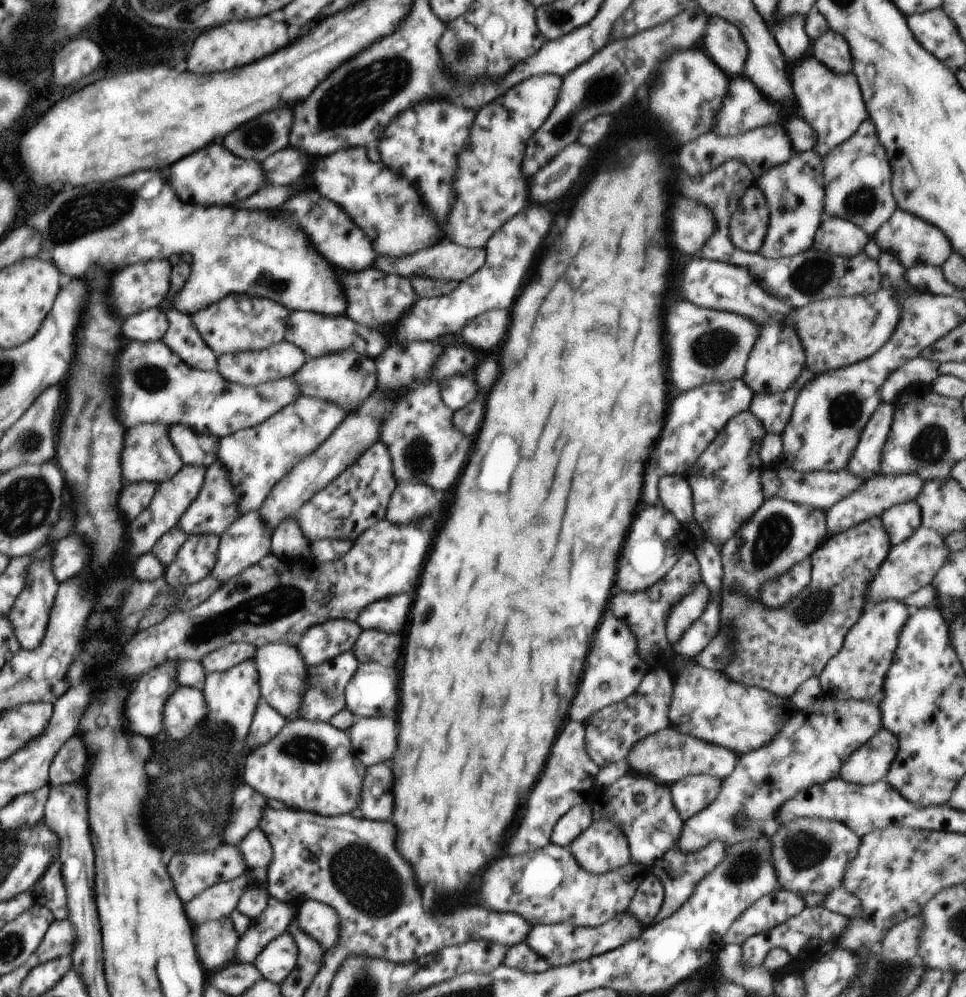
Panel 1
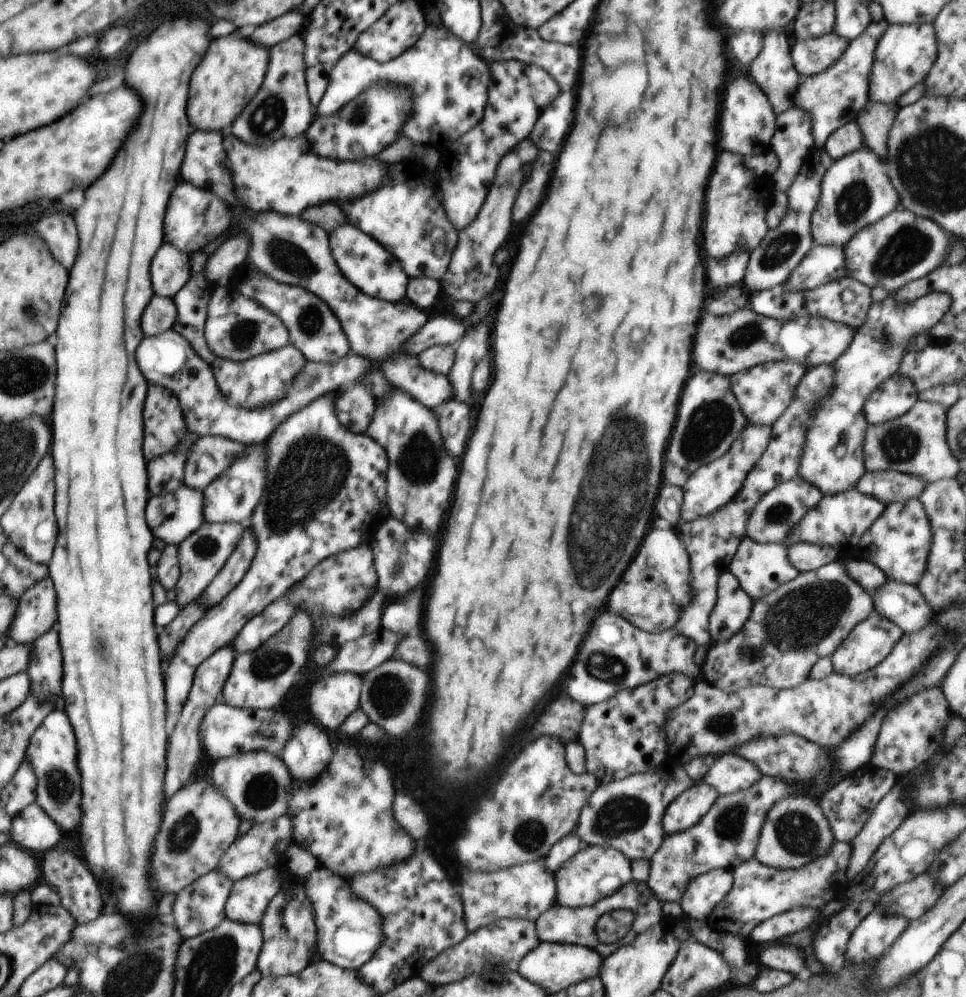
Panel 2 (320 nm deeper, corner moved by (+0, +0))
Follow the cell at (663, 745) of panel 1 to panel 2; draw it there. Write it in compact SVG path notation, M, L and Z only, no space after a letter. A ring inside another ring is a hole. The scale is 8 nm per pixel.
M736 753L720 755L705 774L702 783L713 786L719 795L746 790L763 777L761 770Z

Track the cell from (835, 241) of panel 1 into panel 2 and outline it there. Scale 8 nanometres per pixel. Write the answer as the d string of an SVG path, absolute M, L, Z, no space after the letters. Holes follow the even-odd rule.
M816 245L785 280L788 291L807 291L841 279L847 269L843 247Z

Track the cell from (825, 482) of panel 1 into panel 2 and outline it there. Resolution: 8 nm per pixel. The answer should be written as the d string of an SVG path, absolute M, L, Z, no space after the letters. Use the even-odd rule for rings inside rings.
M866 471L858 481L862 494L873 496L884 505L919 498L926 488L924 479L898 471Z

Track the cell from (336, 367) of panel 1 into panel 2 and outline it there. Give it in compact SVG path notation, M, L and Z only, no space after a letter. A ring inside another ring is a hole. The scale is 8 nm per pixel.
M354 384L350 390L340 392L335 404L335 415L340 424L360 435L366 434L374 410L374 398L362 384Z

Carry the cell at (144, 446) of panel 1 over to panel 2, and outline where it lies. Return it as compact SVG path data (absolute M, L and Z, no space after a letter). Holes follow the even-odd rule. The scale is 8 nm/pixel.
M150 386L144 404L144 458L174 450L187 424L178 398L162 386Z

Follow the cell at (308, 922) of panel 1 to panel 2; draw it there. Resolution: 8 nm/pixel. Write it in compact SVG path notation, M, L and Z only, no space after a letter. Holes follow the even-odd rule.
M326 867L313 870L306 878L305 892L313 906L317 928L317 956L345 969L359 970L372 958L383 939L383 916L375 906L353 893L346 878Z

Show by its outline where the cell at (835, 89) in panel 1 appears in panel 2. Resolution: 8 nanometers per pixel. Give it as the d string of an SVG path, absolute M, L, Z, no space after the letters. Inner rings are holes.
M835 32L822 36L822 38L808 38L808 40L796 40L792 46L792 60L800 74L816 74L820 70L826 70L832 66L844 52L846 40Z

